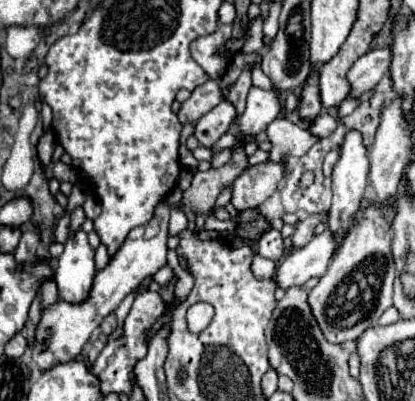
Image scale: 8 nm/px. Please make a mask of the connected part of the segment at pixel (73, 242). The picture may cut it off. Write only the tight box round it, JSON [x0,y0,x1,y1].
[55,230,95,304]

